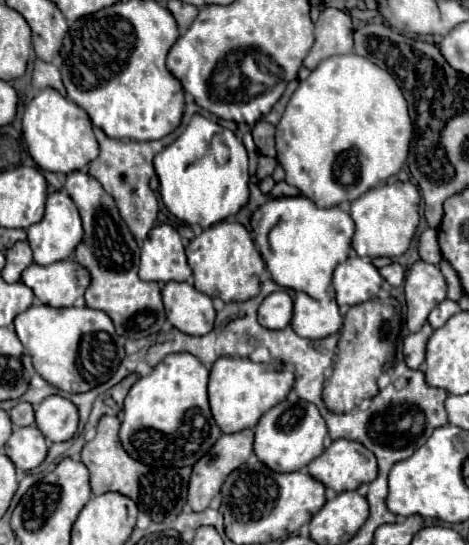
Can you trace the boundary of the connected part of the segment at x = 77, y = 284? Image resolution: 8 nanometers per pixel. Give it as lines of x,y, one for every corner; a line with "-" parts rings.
75,260
53,262
51,266
31,264
23,270
23,284
33,290
33,294
47,306
63,308
73,306
73,302
83,296
87,288
89,274

